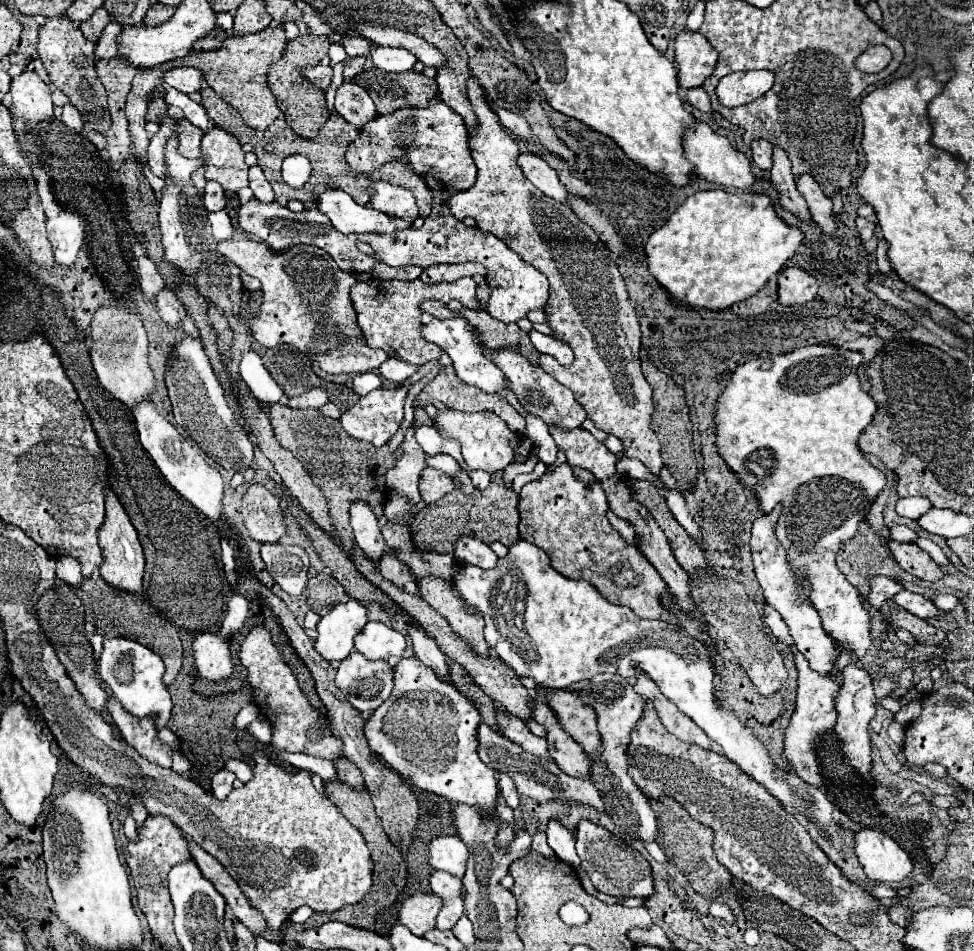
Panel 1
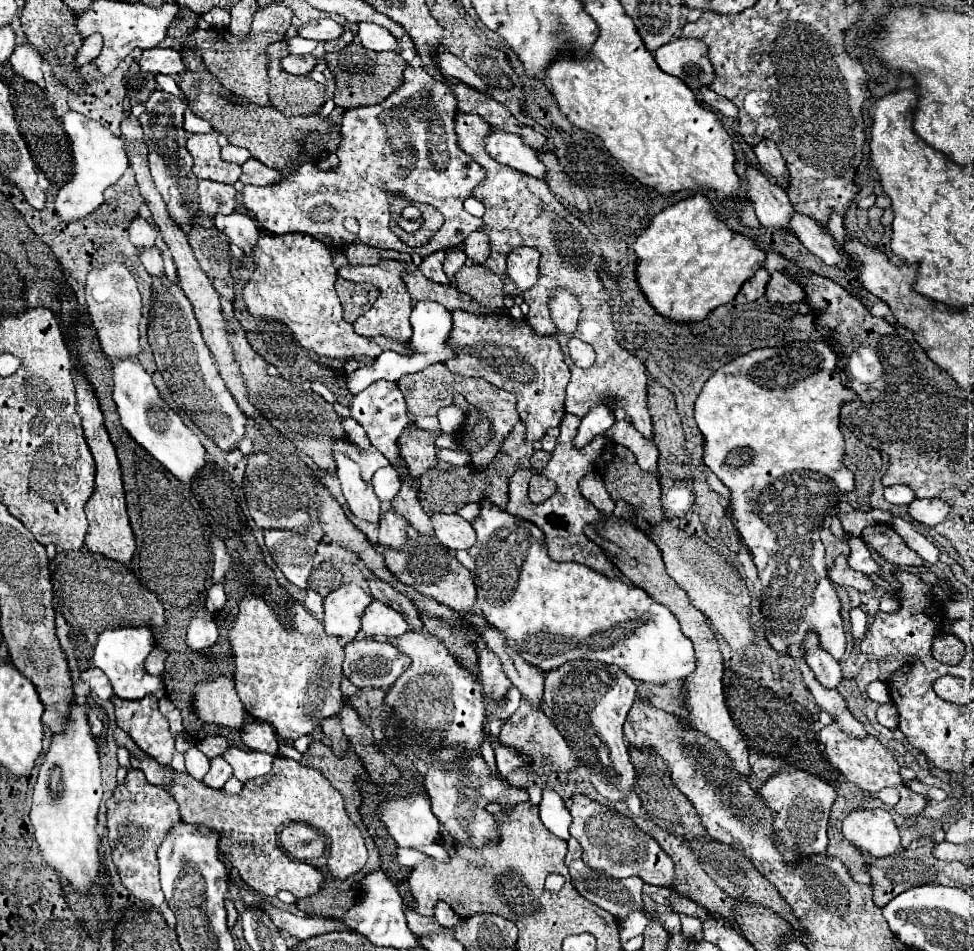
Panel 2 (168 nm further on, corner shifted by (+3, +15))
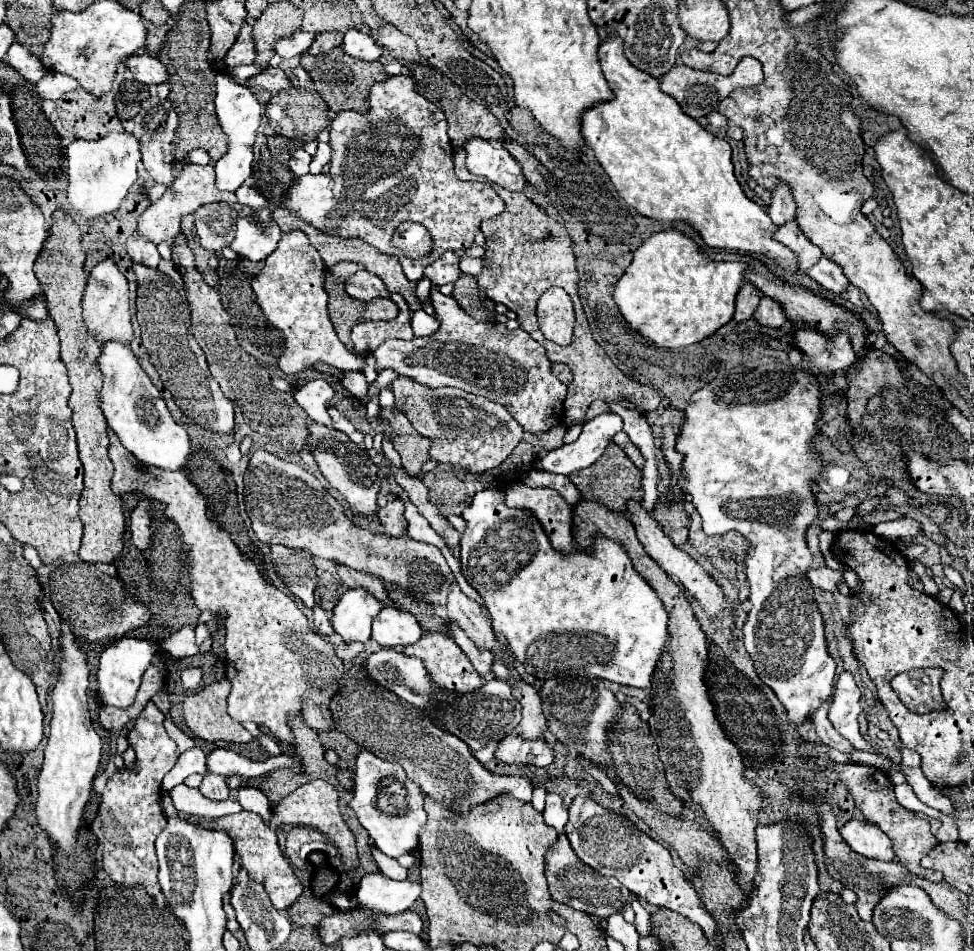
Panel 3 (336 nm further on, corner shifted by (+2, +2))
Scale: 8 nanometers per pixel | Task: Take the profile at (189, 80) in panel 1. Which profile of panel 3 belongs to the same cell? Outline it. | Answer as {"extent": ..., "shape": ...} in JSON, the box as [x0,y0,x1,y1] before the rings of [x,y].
{"extent":[125,54,167,86],"shape":[[[133,54],[131,58],[127,58],[125,62],[127,70],[133,74],[133,78],[141,84],[147,86],[155,86],[167,80],[167,68],[165,64],[149,54]]]}

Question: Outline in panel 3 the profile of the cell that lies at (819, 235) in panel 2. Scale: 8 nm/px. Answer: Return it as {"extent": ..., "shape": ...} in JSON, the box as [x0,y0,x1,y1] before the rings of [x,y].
{"extent":[807,258,849,294],"shape":[[[821,258],[809,272],[807,272],[813,280],[817,280],[823,288],[827,288],[829,292],[833,294],[845,294],[847,292],[847,286],[849,286],[849,280],[845,278],[845,274],[841,272],[841,268],[827,260],[827,258]]]}

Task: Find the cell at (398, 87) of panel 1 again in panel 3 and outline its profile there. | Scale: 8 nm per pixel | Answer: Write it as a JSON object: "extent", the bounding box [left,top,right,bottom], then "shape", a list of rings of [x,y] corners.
{"extent":[301,48,389,112],"shape":[[[343,48],[329,50],[329,54],[323,54],[317,58],[311,54],[305,54],[305,56],[301,56],[301,66],[307,70],[307,74],[311,76],[313,84],[315,84],[315,90],[323,96],[323,100],[329,104],[329,108],[333,112],[341,112],[341,110],[367,112],[367,108],[369,108],[367,98],[369,98],[371,86],[389,78],[385,74],[381,62],[363,62],[357,58],[351,58],[349,54],[343,52]]]}

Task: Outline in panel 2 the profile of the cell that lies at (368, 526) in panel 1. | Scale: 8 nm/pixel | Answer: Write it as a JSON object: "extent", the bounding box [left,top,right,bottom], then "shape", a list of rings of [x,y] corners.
{"extent":[334,441,390,525],"shape":[[[338,441],[334,445],[334,459],[336,459],[336,467],[338,467],[336,475],[340,479],[342,493],[346,497],[350,513],[356,519],[370,521],[370,523],[376,525],[380,521],[380,501],[378,501],[378,497],[372,491],[372,475],[374,475],[376,469],[386,467],[390,461],[386,461],[386,457],[382,453],[378,453],[378,449],[374,449],[374,447],[370,447],[368,451],[364,451],[360,447],[352,445],[352,443],[342,443],[342,441]]]}

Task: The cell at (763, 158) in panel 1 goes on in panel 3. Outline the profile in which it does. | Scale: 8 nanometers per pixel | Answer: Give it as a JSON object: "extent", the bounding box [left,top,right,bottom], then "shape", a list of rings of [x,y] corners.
{"extent":[769,184,795,226],"shape":[[[787,184],[779,186],[775,192],[773,192],[773,202],[769,206],[769,216],[773,220],[775,226],[783,226],[791,220],[795,220],[795,202],[793,202],[793,196],[791,196],[791,190]]]}

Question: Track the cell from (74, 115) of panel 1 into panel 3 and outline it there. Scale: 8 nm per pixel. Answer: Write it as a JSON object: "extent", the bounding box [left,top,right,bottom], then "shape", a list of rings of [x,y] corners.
{"extent":[67,132,141,218],"shape":[[[111,132],[101,140],[73,140],[67,146],[67,198],[71,206],[85,218],[109,214],[119,208],[121,200],[137,180],[141,146],[133,134]]]}

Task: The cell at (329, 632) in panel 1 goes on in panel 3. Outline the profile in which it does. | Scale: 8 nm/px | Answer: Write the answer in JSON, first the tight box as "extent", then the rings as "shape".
{"extent":[331,588,383,642],"shape":[[[363,588],[347,590],[333,610],[331,624],[343,642],[367,642],[371,638],[371,622],[381,612],[383,602]]]}

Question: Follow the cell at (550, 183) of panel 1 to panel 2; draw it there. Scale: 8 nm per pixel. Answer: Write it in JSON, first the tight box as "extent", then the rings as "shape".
{"extent":[486,131,546,179],"shape":[[[496,131],[486,139],[486,151],[502,165],[510,165],[536,179],[546,177],[546,167],[538,159],[538,153],[530,149],[522,141],[522,137],[514,137],[512,133]]]}

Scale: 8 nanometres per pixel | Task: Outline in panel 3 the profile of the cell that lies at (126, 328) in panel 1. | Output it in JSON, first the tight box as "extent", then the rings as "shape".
{"extent":[83,258,133,344],"shape":[[[111,258],[99,262],[89,274],[85,296],[83,296],[83,320],[99,342],[117,340],[117,342],[129,344],[133,338],[133,328],[131,328],[131,318],[129,318],[127,278],[119,272],[119,268],[115,266]]]}

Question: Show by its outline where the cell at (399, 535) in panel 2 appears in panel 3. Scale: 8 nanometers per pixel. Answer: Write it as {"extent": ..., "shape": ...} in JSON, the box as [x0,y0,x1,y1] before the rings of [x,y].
{"extent":[377,498,407,536],"shape":[[[395,498],[379,508],[377,516],[379,516],[379,522],[381,522],[385,534],[389,534],[389,536],[403,536],[405,534],[407,520],[403,516],[403,510],[405,510],[405,506],[403,506],[401,498]]]}

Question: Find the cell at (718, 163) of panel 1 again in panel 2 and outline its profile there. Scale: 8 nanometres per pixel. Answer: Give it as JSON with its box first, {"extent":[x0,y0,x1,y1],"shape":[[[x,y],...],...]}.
{"extent":[746,165,790,229],"shape":[[[746,165],[748,179],[748,199],[754,205],[756,217],[764,227],[784,227],[790,229],[790,199],[784,189],[772,185],[758,169]]]}

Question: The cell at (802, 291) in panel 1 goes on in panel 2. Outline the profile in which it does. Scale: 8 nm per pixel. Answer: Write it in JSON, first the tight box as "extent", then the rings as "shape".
{"extent":[766,271,806,303],"shape":[[[774,271],[770,275],[768,287],[766,287],[766,299],[772,303],[794,303],[802,301],[806,297],[806,291],[800,287],[794,277],[786,277],[782,271]]]}

